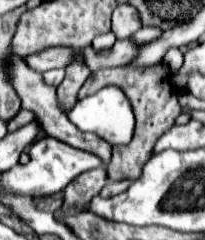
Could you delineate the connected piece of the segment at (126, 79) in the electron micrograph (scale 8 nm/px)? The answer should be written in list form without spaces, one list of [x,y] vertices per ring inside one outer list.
[[[132,64],[126,66],[116,66],[116,68],[104,68],[104,70],[96,70],[88,82],[80,88],[78,98],[86,98],[94,92],[98,92],[100,88],[114,84],[120,86],[124,90],[124,94],[130,98],[134,114],[136,114],[136,132],[130,144],[126,146],[114,146],[112,148],[112,160],[108,164],[108,178],[110,180],[138,180],[142,166],[148,162],[148,158],[152,156],[152,148],[156,144],[156,140],[174,126],[176,116],[180,114],[180,102],[176,92],[172,90],[172,86],[168,84],[168,72],[164,70],[162,64],[156,64],[154,68],[132,68]]]

